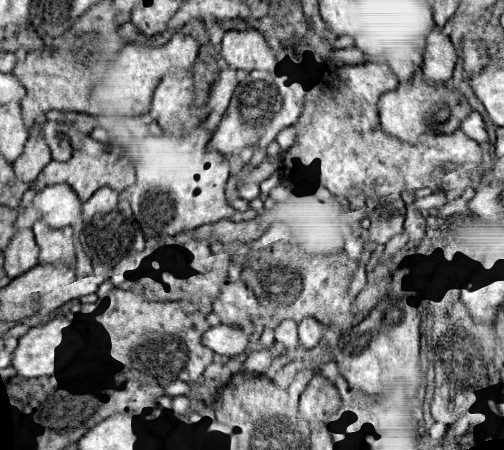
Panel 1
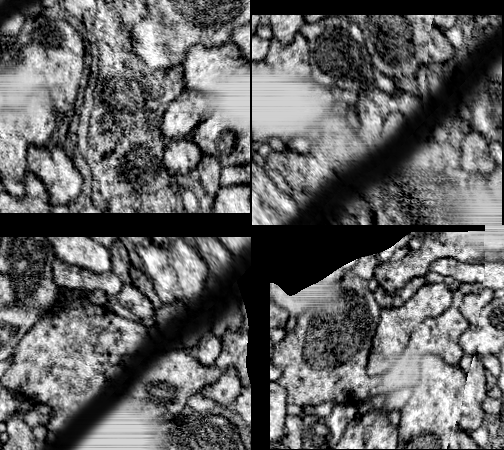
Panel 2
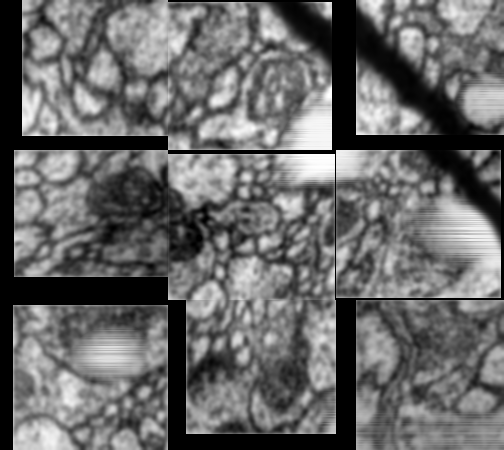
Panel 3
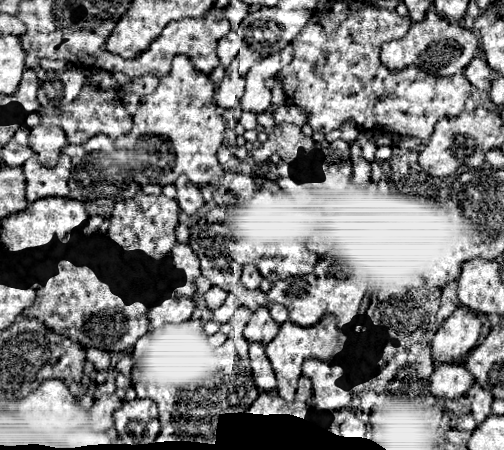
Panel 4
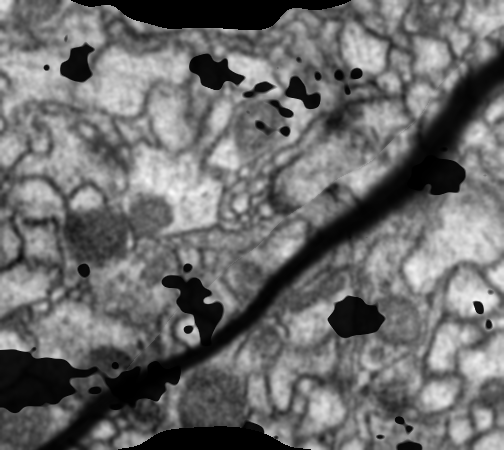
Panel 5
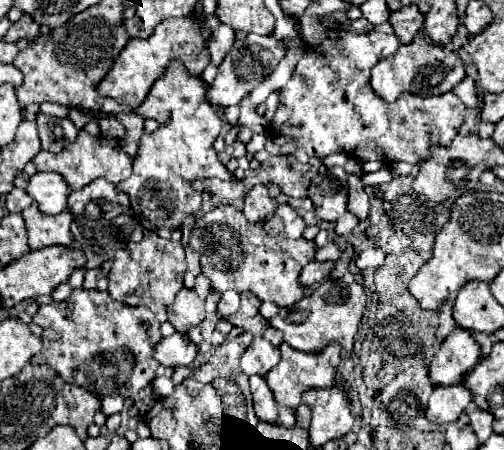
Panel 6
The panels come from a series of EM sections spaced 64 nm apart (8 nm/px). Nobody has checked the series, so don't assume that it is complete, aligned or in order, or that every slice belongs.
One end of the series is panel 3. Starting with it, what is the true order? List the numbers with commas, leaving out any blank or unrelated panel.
3, 5, 1, 6, 4, 2

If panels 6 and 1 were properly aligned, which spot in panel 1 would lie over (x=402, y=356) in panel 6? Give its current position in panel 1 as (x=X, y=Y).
(x=469, y=384)

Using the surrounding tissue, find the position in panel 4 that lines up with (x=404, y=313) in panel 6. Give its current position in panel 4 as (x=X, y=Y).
(x=405, y=293)

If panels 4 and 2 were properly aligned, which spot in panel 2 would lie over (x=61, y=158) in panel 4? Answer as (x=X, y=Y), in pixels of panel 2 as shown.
(x=300, y=41)

